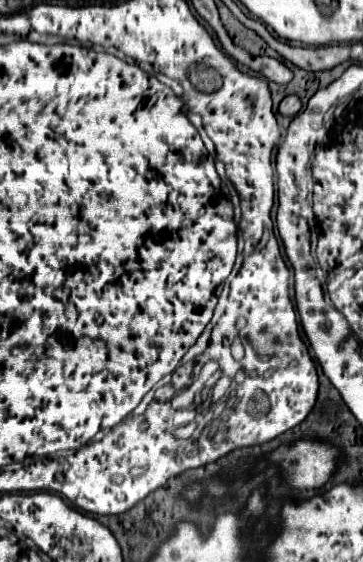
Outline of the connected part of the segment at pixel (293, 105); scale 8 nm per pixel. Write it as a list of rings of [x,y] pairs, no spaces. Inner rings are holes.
[[[286,95],[286,97],[280,101],[278,111],[280,111],[280,115],[294,117],[294,115],[300,111],[300,107],[302,107],[302,103],[300,103],[300,99],[298,99],[296,95]]]

